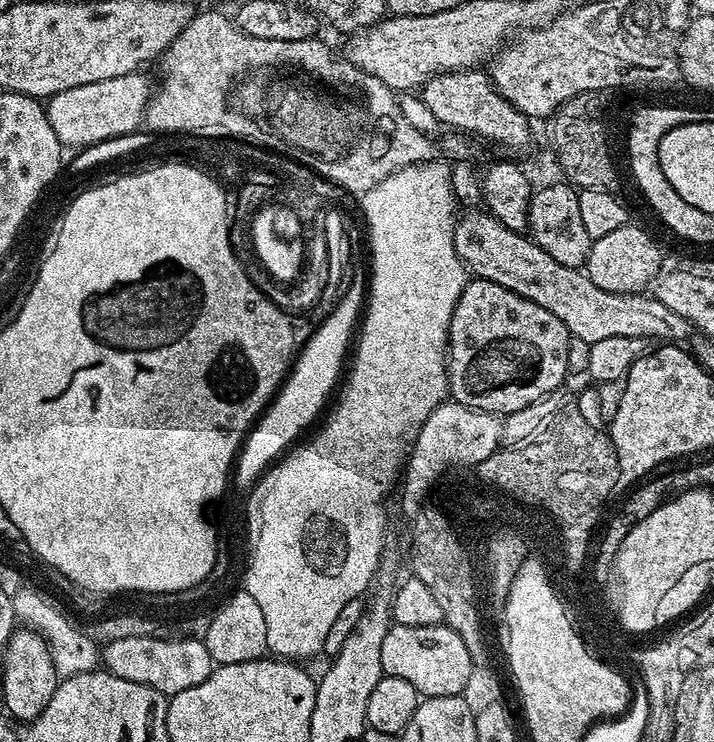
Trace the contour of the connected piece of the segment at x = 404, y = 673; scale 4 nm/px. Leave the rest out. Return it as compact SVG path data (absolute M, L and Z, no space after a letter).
M443 622L434 626L393 624L386 638L382 638L382 670L385 676L406 678L406 682L410 682L410 686L414 686L414 690L418 690L424 698L461 695L470 679L473 663L470 650L466 650L466 642L462 642L462 638L458 638L458 634L454 634L454 630Z

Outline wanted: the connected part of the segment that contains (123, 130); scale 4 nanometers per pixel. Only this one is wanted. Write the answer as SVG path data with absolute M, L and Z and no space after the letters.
M140 74L106 78L86 86L74 86L54 94L46 104L50 126L58 134L61 145L81 150L91 144L102 143L135 132L141 127L144 110L150 99L150 87Z

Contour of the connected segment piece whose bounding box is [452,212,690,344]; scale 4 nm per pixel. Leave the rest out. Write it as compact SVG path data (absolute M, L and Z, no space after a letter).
M472 212L461 220L459 217L452 230L452 241L458 258L473 277L506 286L506 290L550 310L554 318L568 327L569 337L577 336L589 344L601 338L639 336L656 342L684 342L690 331L688 320L682 314L674 314L655 295L602 290L581 269L554 262L527 235L510 230L491 214Z

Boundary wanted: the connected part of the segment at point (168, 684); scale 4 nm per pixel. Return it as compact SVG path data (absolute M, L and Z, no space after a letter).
M162 636L118 638L103 645L102 664L112 675L150 686L165 698L190 690L190 686L198 686L198 682L206 682L214 667L210 650L206 650L203 639L181 640Z

